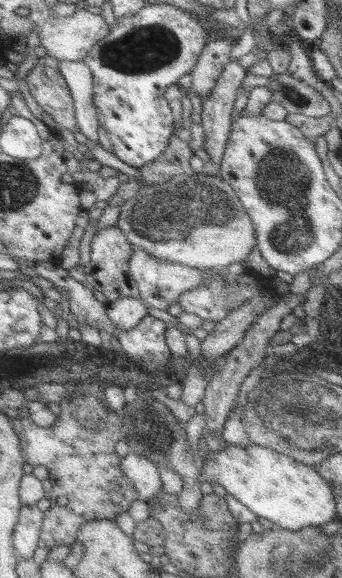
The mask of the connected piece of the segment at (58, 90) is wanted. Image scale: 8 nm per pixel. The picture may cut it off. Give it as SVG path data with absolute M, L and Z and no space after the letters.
M38 58L32 65L25 82L29 93L41 111L45 111L56 124L56 130L77 131L73 116L73 101L63 77L58 73L57 61Z

